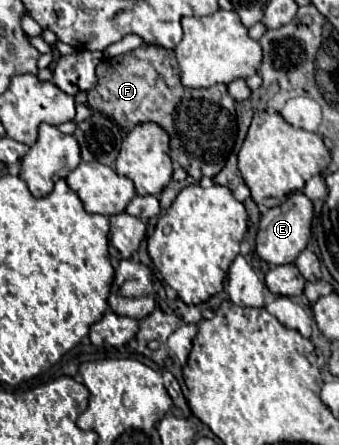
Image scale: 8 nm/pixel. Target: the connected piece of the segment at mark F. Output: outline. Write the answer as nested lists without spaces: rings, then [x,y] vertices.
[[[142,45],[120,57],[104,57],[98,67],[98,85],[88,91],[88,105],[110,115],[126,133],[140,123],[156,123],[170,135],[170,151],[190,177],[214,177],[222,171],[236,141],[234,99],[224,85],[188,89],[180,83],[174,51]]]

